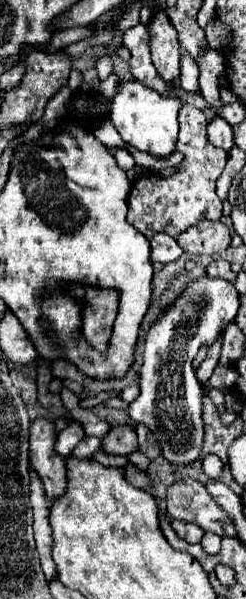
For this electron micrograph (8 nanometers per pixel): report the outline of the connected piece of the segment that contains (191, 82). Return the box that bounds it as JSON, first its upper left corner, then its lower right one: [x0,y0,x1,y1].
[179,53,201,95]

